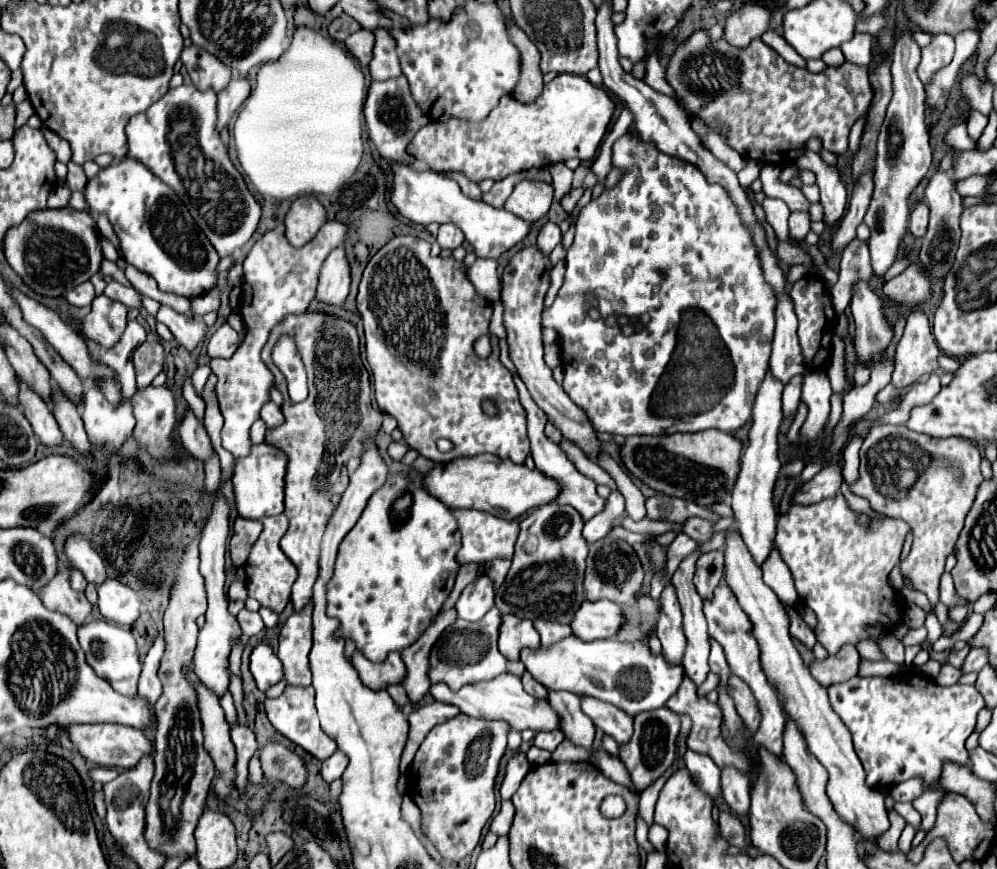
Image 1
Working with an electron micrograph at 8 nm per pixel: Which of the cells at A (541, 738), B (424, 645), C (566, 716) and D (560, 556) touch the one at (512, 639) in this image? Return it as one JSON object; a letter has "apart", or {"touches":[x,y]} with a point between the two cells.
{"A":"apart","B":"apart","C":"apart","D":{"touches":[518,617]}}

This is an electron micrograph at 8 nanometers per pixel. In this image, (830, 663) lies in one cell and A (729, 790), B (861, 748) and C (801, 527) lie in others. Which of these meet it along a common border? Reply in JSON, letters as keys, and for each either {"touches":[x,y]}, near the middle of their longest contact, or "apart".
{"A":"apart","B":{"touches":[841,682]},"C":{"touches":[842,646]}}

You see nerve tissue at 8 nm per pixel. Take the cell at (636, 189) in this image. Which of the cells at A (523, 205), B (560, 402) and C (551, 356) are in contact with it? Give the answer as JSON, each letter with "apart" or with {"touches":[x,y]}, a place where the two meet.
{"A":"apart","B":{"touches":[578,406]},"C":{"touches":[559,354]}}

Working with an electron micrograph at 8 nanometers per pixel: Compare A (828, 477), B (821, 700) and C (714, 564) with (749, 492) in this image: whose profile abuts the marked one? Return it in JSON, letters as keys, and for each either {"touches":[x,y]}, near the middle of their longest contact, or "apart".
{"A":"apart","B":{"touches":[749,551]},"C":"apart"}

